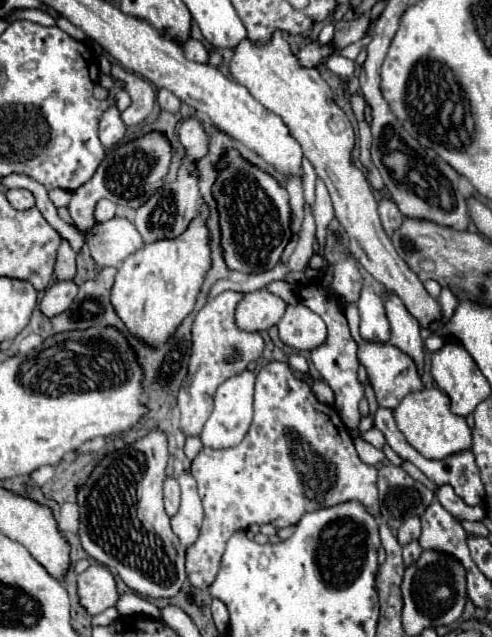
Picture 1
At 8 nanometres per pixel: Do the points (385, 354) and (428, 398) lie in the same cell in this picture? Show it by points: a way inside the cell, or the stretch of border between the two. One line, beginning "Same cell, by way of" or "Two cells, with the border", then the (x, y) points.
Two cells, with the border (393, 410), (409, 393), (414, 393), (415, 391), (422, 391), (425, 388)

